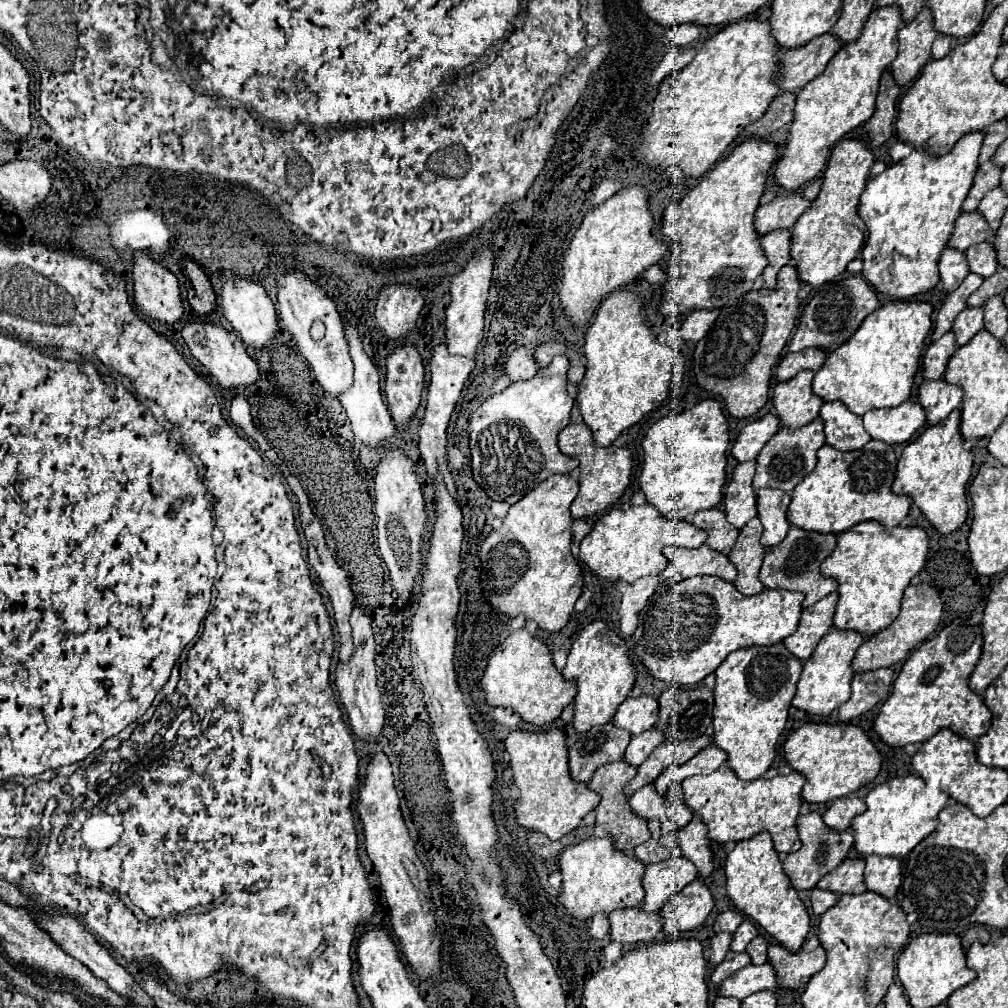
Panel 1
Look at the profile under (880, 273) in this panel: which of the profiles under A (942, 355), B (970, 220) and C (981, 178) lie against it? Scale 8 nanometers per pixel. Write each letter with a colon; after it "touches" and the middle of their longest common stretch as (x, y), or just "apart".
A: apart
B: touches (952, 229)
C: touches (969, 190)

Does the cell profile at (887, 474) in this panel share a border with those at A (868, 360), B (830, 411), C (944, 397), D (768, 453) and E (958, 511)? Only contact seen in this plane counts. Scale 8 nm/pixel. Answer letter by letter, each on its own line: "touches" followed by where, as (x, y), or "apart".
A: apart
B: touches (846, 451)
C: apart
D: touches (811, 470)
E: touches (893, 481)

